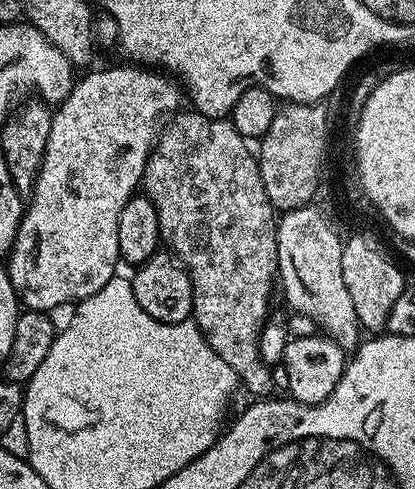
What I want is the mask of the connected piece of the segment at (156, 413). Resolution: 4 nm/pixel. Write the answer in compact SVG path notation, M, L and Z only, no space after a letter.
M115 275L108 283L107 287L103 287L99 291L95 291L95 295L91 295L87 299L76 302L73 313L73 318L66 323L58 332L57 336L53 338L51 343L51 351L47 351L47 359L43 359L43 363L39 363L39 371L35 371L35 375L23 389L23 425L33 425L33 442L27 446L27 449L137 449L137 457L145 457L145 449L185 449L185 455L195 460L198 453L205 453L213 444L215 444L219 430L222 428L221 416L225 413L225 408L229 405L229 396L233 393L233 388L238 388L239 382L237 373L231 366L223 360L220 355L215 352L209 345L209 340L201 333L201 328L192 320L180 321L172 325L171 323L163 323L159 319L155 319L151 315L147 315L147 311L143 311L143 307L139 307L139 299L135 299L135 291L133 290L133 282L128 276Z

